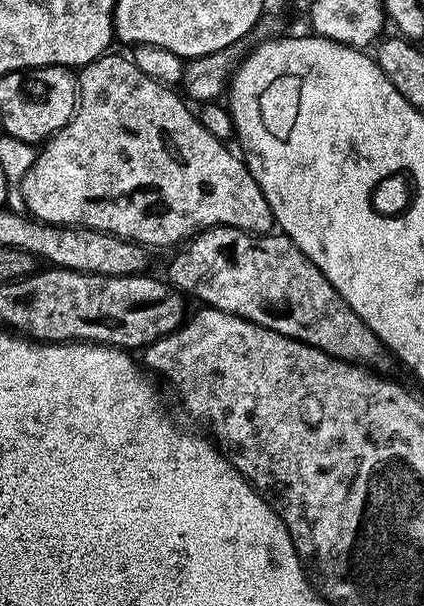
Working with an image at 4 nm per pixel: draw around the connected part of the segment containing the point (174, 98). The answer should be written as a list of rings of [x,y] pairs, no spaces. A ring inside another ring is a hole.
[[[111,56],[98,57],[93,64],[82,66],[78,70],[75,115],[62,131],[47,138],[45,144],[35,154],[35,165],[23,180],[23,203],[26,212],[37,221],[46,221],[48,225],[96,229],[102,233],[111,233],[114,237],[125,237],[132,241],[138,241],[140,245],[148,247],[175,245],[178,241],[183,240],[183,242],[186,242],[206,230],[214,229],[216,225],[228,225],[234,229],[243,229],[246,233],[256,235],[270,234],[275,225],[275,216],[271,213],[271,208],[261,191],[261,187],[255,182],[251,172],[247,170],[246,164],[240,158],[238,161],[227,150],[228,146],[224,142],[219,141],[213,135],[209,135],[209,131],[205,131],[202,120],[196,114],[194,117],[187,110],[188,102],[179,93],[180,98],[168,86],[160,85],[158,81],[154,81],[149,75],[145,75],[145,71],[141,71],[135,66],[134,60],[127,58],[126,61],[123,57]]]

